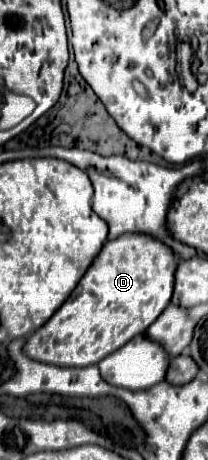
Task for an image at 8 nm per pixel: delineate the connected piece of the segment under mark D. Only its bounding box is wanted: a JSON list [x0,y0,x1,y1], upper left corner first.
[25,233,177,367]

